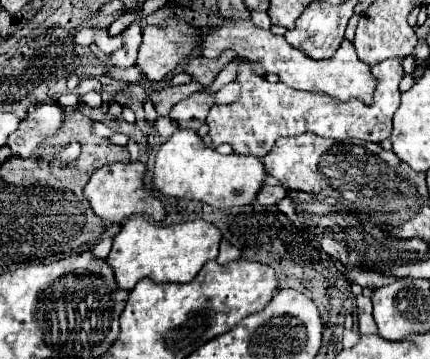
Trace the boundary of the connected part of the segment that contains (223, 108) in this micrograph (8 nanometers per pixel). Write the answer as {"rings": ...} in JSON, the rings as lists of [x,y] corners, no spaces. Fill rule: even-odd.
{"rings":[[[387,59],[371,65],[371,73],[377,77],[375,105],[363,105],[353,99],[349,103],[337,103],[327,95],[297,91],[285,87],[285,83],[269,83],[265,77],[251,73],[249,61],[235,61],[239,67],[237,81],[241,83],[241,99],[233,105],[215,105],[209,111],[207,125],[209,137],[215,145],[229,143],[235,153],[265,157],[279,137],[295,137],[301,133],[315,133],[331,139],[365,139],[381,143],[391,135],[391,119],[399,107],[399,81],[403,77],[401,59]]]}

